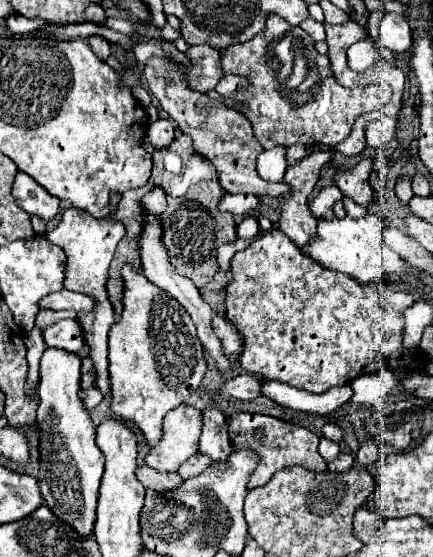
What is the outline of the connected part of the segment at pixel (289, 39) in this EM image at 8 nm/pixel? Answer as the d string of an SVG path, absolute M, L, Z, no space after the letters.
M269 16L265 30L257 38L223 50L221 66L223 66L225 76L237 74L249 80L247 88L239 90L235 96L223 98L223 104L237 112L243 112L249 118L253 126L253 134L265 150L273 146L291 146L295 142L305 144L305 146L313 146L313 144L335 146L349 136L351 126L359 114L379 110L391 98L391 88L387 84L385 86L359 86L359 88L343 88L341 84L337 84L331 74L331 66L327 58L317 54L317 50L313 48L311 36L307 36L299 26L289 26L279 16Z

